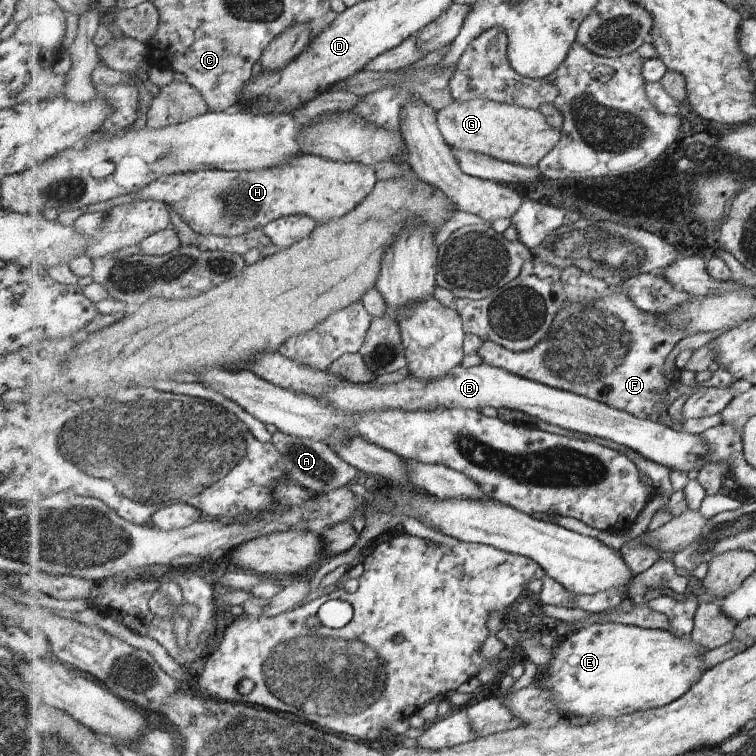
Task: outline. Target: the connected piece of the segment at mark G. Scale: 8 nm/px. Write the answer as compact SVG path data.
M454 100L447 108L440 110L438 124L452 148L483 152L510 163L530 167L538 167L541 160L555 150L562 137L562 130L551 126L540 109L492 100Z

